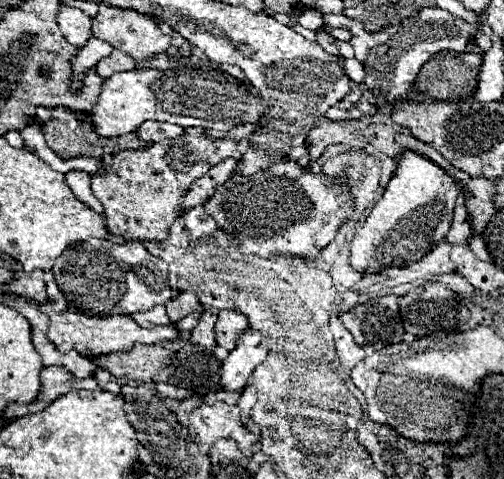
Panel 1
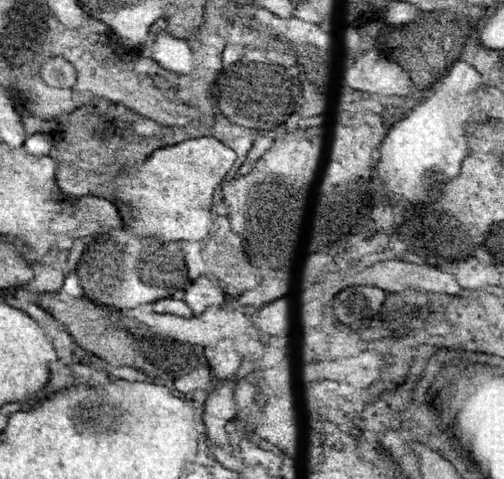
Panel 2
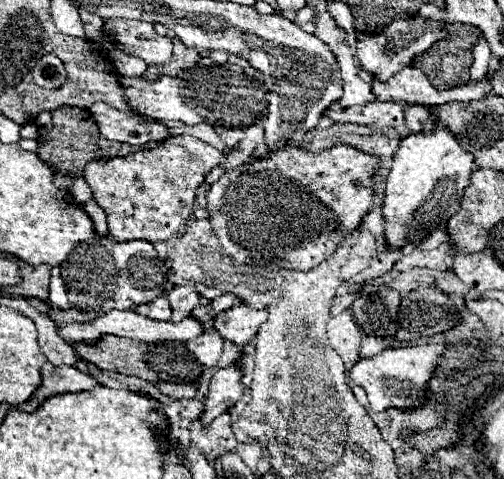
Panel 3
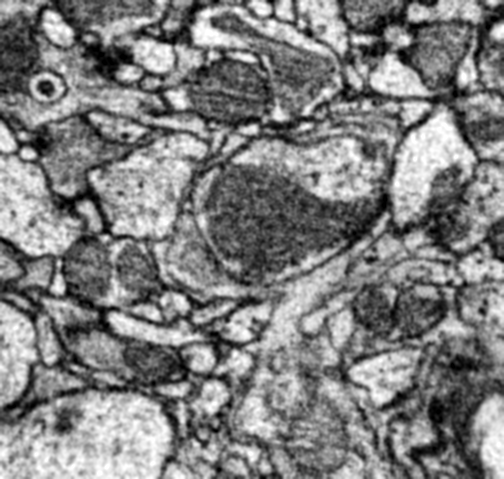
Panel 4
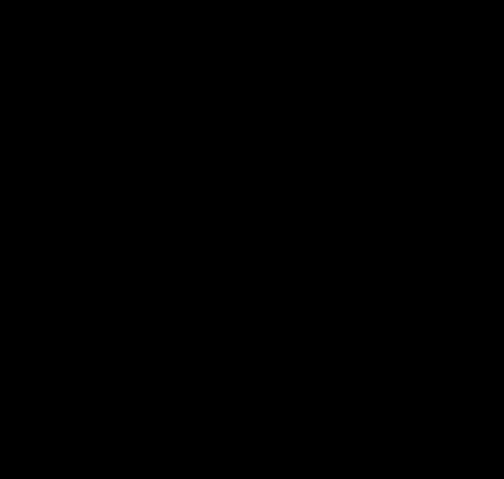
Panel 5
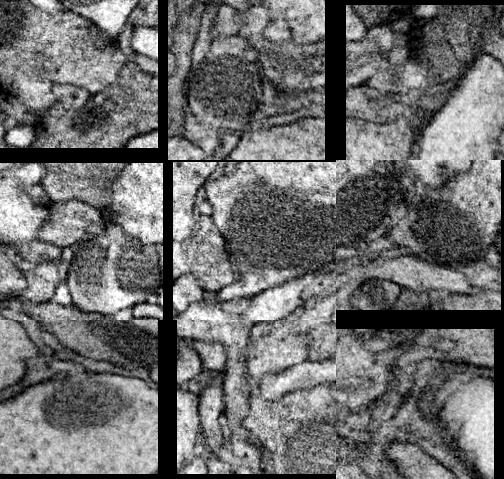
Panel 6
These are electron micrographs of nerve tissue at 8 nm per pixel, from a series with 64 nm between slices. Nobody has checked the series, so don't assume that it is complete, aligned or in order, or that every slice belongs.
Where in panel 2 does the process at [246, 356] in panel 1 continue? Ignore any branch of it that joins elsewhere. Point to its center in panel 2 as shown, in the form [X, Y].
[219, 409]

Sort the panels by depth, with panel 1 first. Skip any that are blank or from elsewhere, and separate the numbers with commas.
1, 3, 4, 2, 6

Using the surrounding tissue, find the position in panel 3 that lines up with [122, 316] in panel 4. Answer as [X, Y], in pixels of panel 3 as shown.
[128, 314]

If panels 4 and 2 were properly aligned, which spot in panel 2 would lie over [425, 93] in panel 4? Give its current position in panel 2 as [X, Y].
[414, 93]

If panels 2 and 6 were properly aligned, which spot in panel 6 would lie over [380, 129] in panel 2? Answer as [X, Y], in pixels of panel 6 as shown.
[410, 136]

